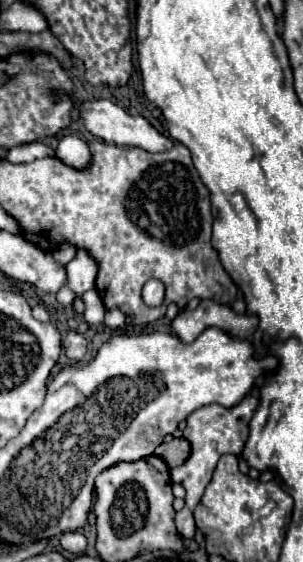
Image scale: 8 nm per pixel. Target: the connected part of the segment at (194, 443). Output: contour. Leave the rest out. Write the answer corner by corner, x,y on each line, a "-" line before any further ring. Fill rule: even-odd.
247,395
233,409
225,409
221,405
207,405
207,407
201,407
201,409
197,409
195,413
191,413
187,417
187,427
183,431
183,437
191,443
191,455
183,465
171,469
171,481
181,483
187,489
187,497
185,497
187,505
175,515
175,525
177,525
177,531
181,533
181,537
191,539
195,535
193,509
197,507
197,503
203,497
203,491
211,481
211,475
213,475
213,469
215,469
219,457
223,453
241,455
243,445
245,445
245,441
249,437
249,421
251,421
257,407
259,407
259,399
253,397
253,395

